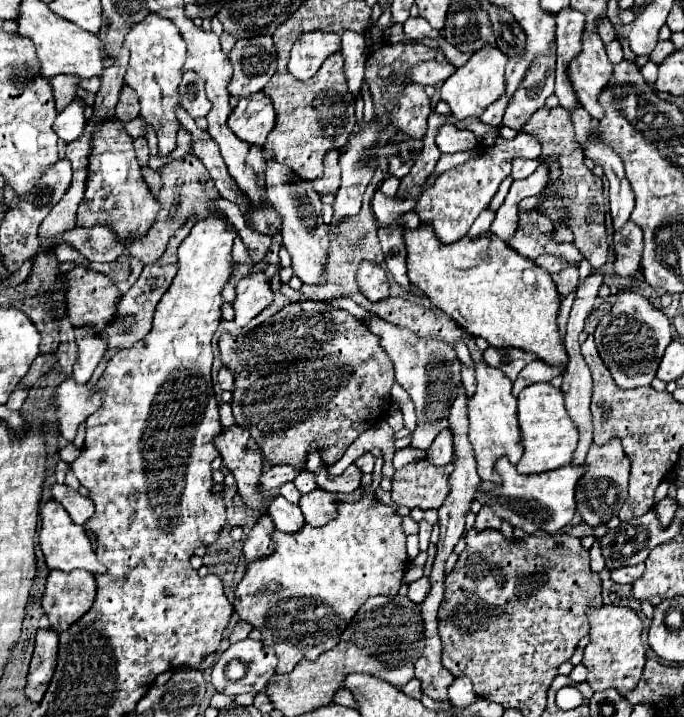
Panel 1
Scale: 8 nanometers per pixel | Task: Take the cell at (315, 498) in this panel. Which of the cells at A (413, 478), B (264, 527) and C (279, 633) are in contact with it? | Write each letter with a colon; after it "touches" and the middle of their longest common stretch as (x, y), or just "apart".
A: apart
B: apart
C: touches (327, 520)

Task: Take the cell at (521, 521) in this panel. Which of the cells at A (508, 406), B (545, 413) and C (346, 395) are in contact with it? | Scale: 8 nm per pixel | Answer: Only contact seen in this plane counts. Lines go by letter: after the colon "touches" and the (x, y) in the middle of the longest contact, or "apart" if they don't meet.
A: touches (498, 473)
B: touches (539, 473)
C: apart

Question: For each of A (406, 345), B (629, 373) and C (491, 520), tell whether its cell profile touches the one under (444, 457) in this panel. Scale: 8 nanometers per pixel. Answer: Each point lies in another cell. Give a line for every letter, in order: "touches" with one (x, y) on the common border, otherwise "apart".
A: touches (434, 437)
B: apart
C: apart

